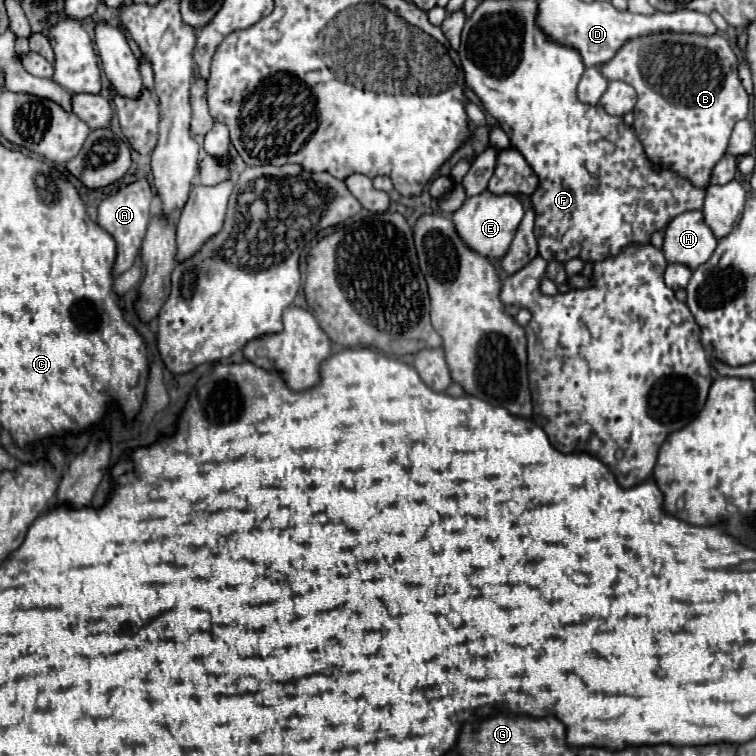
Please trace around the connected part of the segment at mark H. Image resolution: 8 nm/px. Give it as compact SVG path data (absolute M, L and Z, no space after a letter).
M690 210L678 214L668 224L662 252L668 262L678 262L696 270L712 256L716 242L718 240L712 234L712 230L706 226L702 212Z

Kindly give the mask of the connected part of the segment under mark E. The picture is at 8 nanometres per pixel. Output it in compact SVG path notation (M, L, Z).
M488 190L478 196L466 198L466 202L456 212L452 212L452 220L458 236L462 236L464 244L470 250L486 258L502 258L506 254L522 216L524 216L524 208L516 196L510 196L510 194L494 196Z

